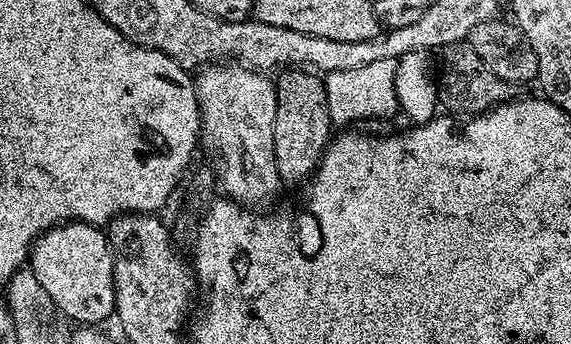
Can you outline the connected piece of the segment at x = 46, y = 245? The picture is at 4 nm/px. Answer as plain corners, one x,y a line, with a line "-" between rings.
59,223
43,231
30,249
29,269
53,303
53,310
67,315
78,325
102,325
106,318
114,315
114,266
108,235
101,226
92,223

